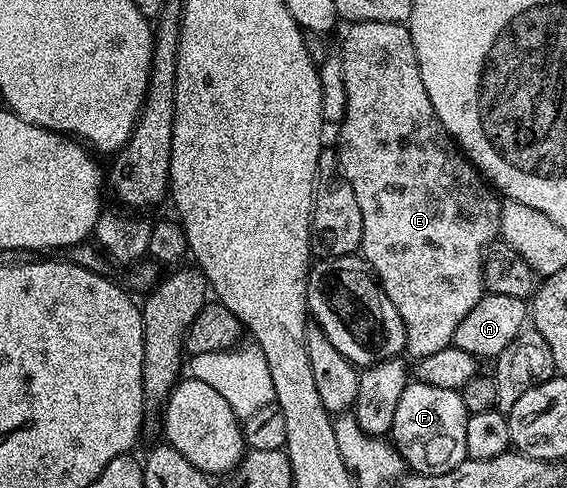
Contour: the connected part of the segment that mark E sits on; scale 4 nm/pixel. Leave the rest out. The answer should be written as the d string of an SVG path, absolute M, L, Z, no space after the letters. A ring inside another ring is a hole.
M352 22L346 27L347 35L343 38L341 57L345 68L345 96L347 107L343 121L338 123L339 146L337 157L343 178L357 192L357 205L361 208L361 224L363 225L362 257L371 268L372 274L379 279L385 296L393 300L393 308L397 308L397 316L405 324L408 355L418 360L425 356L433 356L433 352L441 352L441 348L452 345L455 341L457 324L465 320L469 308L477 304L484 296L483 266L485 251L500 237L499 233L499 208L501 198L493 189L490 182L476 170L467 155L455 144L451 133L443 127L437 112L433 112L433 104L429 100L429 92L425 92L425 80L421 80L417 52L413 48L410 29L402 22Z

